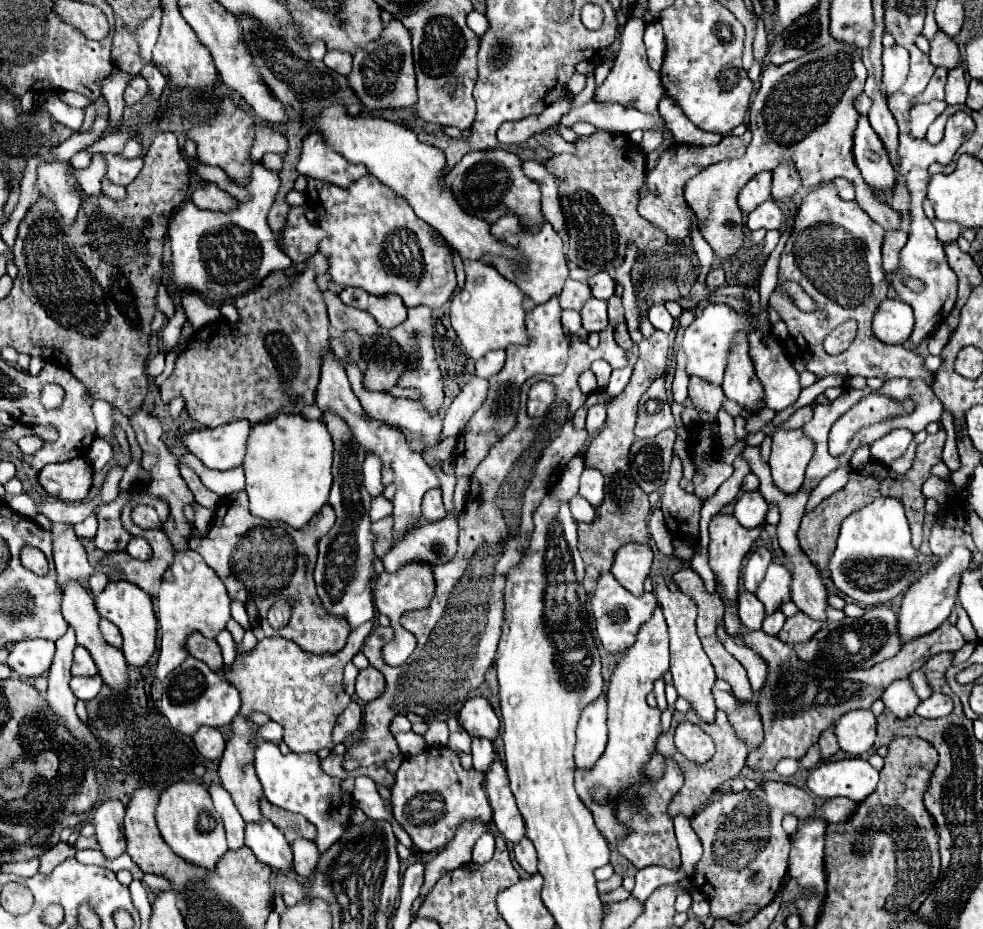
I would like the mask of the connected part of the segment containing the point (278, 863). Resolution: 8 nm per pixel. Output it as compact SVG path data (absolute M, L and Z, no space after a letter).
M262 819L260 823L246 823L246 845L254 851L258 861L270 867L280 871L292 867L290 843L268 819Z

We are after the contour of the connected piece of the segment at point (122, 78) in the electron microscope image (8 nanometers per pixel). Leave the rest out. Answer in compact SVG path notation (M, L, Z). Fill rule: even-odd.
M118 71L116 75L110 75L108 79L100 81L102 97L106 99L106 103L110 107L110 125L112 125L112 129L118 129L120 123L122 123L122 111L124 111L122 93L124 93L130 79L132 79L132 75L124 73L124 71Z

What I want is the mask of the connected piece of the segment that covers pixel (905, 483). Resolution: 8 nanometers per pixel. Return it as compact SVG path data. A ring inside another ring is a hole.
M940 429L936 435L928 435L926 441L922 445L918 445L916 449L916 457L912 463L912 469L904 475L894 473L890 467L870 459L866 465L862 465L860 469L854 469L846 487L836 491L834 495L826 497L818 507L814 507L812 511L808 511L802 517L800 529L798 529L798 541L804 547L804 553L810 557L810 561L818 567L822 579L828 579L828 559L832 557L832 551L836 549L836 535L840 533L840 523L844 521L844 517L852 515L854 511L858 511L860 507L864 507L866 503L870 503L872 499L880 497L880 495L894 495L900 497L906 509L906 517L910 521L910 529L912 529L912 545L916 545L920 549L922 543L922 521L924 521L924 505L926 505L926 497L922 495L922 483L930 477L930 469L942 461L942 449L944 449L944 441L946 441L946 431Z

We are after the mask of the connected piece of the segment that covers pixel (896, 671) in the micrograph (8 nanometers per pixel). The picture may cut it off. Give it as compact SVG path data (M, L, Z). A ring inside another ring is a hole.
M726 609L724 621L726 621L728 635L732 635L736 641L752 647L768 663L770 675L768 675L766 687L756 697L758 709L762 715L762 723L764 723L764 741L756 751L752 751L748 755L748 765L754 769L764 769L764 771L774 771L778 761L782 761L786 757L802 759L808 753L808 749L818 743L820 733L826 731L828 727L832 727L836 723L836 719L840 719L840 715L852 711L852 709L870 709L872 703L882 697L884 689L890 683L894 683L896 679L908 677L914 669L920 669L928 657L942 653L942 651L958 651L966 643L964 635L958 631L958 627L946 621L936 631L930 631L930 635L922 635L916 641L912 639L912 643L906 643L896 657L886 659L880 665L874 665L870 669L846 671L846 677L830 675L830 673L824 677L824 673L808 671L808 665L802 663L796 657L796 653L778 637L764 635L764 631L746 631L746 627L740 623L740 619L736 619L728 609ZM812 687L820 691L820 697L806 693L806 691L812 691Z

